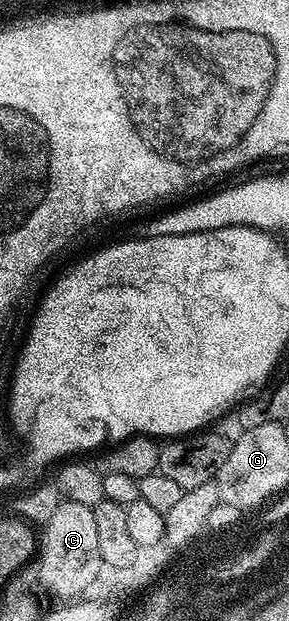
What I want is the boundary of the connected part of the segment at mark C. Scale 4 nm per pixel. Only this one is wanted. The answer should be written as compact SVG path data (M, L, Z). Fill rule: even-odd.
M61 501L51 519L43 524L39 531L39 559L41 555L41 564L37 571L41 574L41 583L54 595L59 601L73 601L76 595L85 595L88 592L92 582L95 581L95 575L98 573L102 561L99 557L99 537L95 526L95 513L92 507L87 505Z

